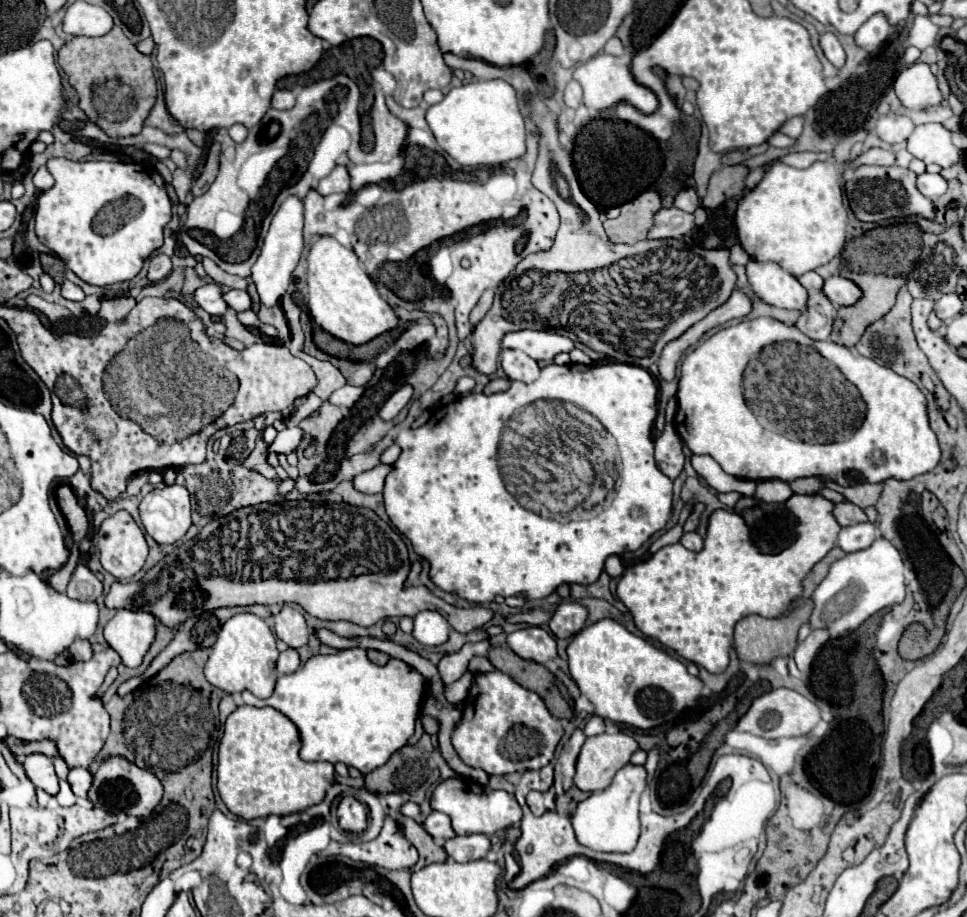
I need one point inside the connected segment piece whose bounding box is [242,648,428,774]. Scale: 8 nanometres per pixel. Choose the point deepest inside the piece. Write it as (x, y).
(348, 710)

